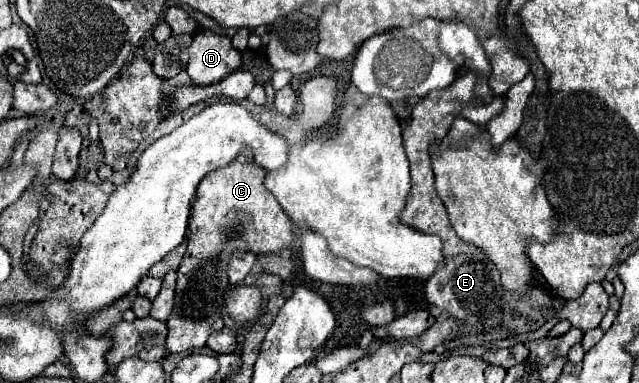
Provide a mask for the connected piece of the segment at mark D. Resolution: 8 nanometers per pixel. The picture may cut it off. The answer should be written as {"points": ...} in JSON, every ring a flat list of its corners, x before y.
{"points":[[202,31,194,35,190,45,190,61,186,71,194,85,212,85,222,81,240,67,240,53,226,35]]}

